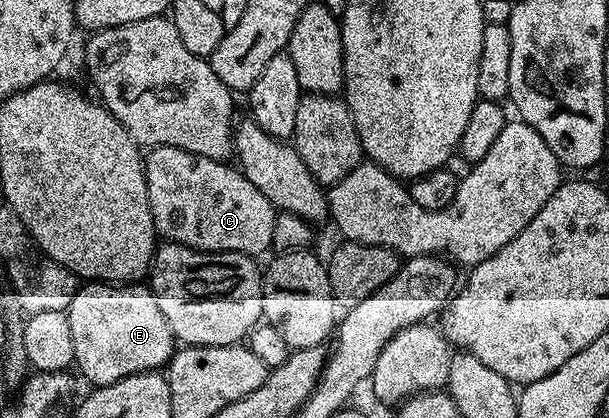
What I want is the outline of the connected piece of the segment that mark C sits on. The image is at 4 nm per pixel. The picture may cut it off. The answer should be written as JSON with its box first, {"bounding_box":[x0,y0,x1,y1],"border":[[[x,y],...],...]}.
{"bounding_box":[143,146,278,256],"border":[[[154,146],[144,155],[143,161],[145,163],[145,179],[147,180],[149,203],[153,213],[153,229],[157,231],[158,235],[165,242],[178,242],[196,250],[234,250],[240,254],[248,254],[250,256],[258,256],[257,254],[263,253],[265,249],[268,251],[272,247],[278,211],[273,209],[271,200],[267,200],[267,196],[263,196],[263,192],[259,192],[259,188],[255,188],[255,184],[251,184],[251,180],[247,180],[240,169],[234,168],[232,165],[229,167],[229,164],[225,162],[216,162],[198,154],[180,150],[174,146]]]}

